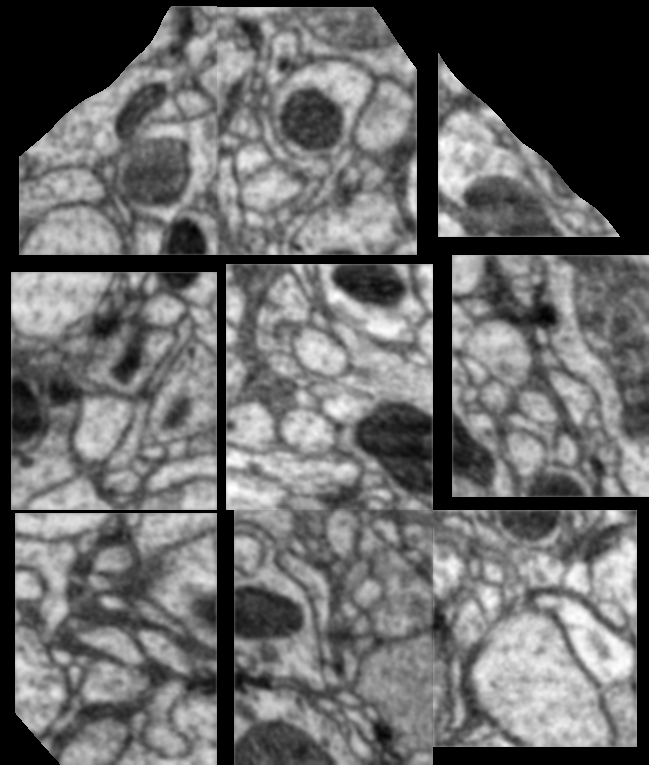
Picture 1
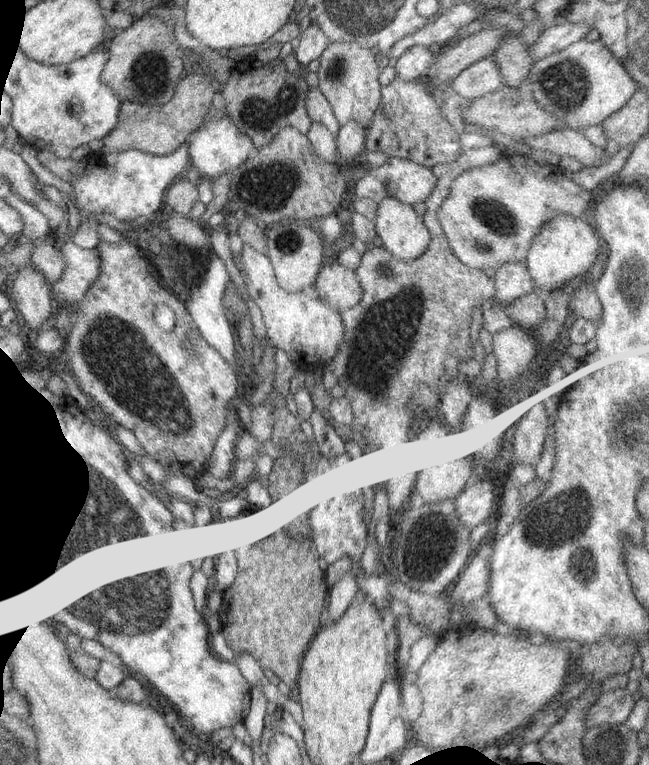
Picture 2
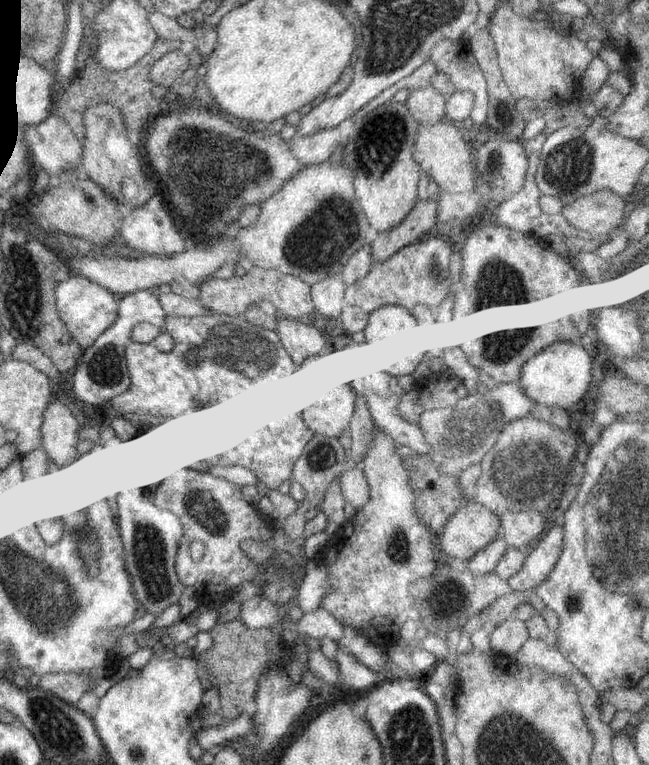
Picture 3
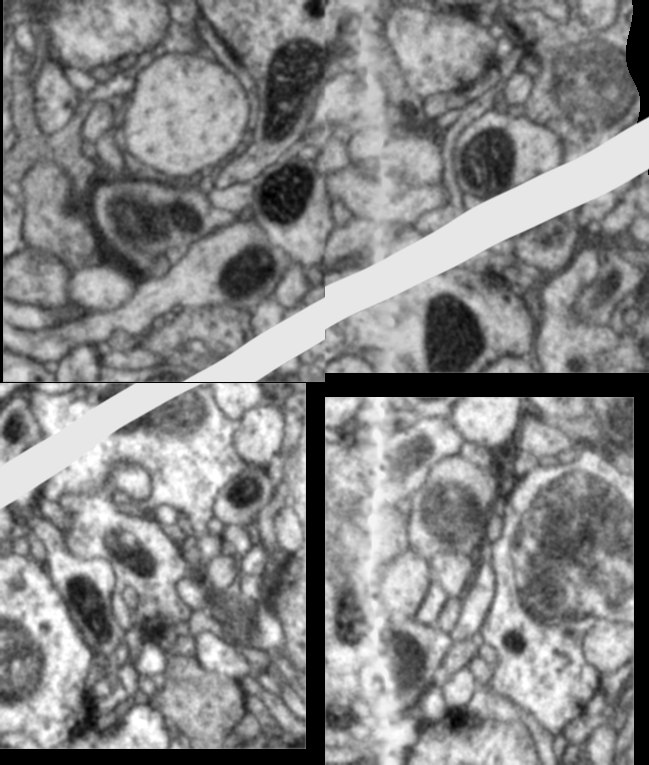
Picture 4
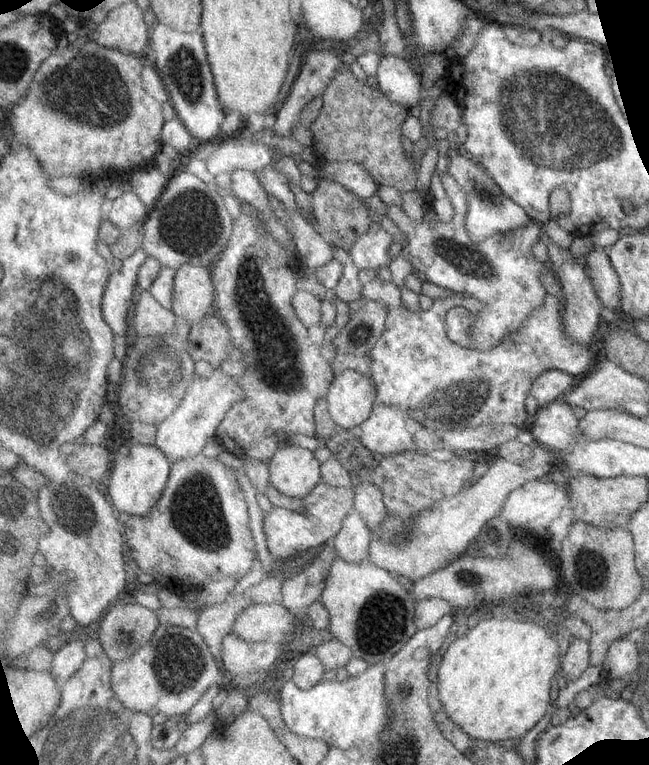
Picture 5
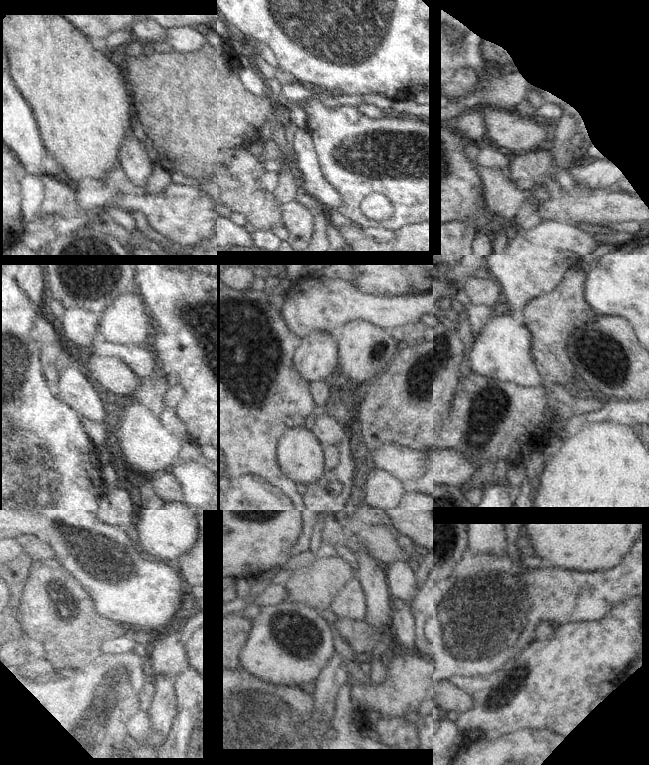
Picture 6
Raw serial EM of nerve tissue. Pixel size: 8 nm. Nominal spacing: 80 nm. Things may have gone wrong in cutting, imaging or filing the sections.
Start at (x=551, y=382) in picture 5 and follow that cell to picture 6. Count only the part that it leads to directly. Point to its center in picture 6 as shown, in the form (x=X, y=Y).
(x=504, y=198)

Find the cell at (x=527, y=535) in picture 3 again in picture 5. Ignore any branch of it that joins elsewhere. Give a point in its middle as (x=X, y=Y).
(x=150, y=317)

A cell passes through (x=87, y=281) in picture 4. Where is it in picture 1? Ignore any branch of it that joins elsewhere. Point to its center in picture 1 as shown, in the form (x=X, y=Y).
(x=102, y=424)

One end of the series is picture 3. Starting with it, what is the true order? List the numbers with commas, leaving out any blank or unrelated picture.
3, 4, 5, 1, 6, 2

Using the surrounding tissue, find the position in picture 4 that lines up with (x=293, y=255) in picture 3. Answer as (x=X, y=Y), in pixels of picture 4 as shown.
(x=226, y=291)

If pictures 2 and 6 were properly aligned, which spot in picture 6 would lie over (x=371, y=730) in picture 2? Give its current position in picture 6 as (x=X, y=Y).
(x=20, y=96)

